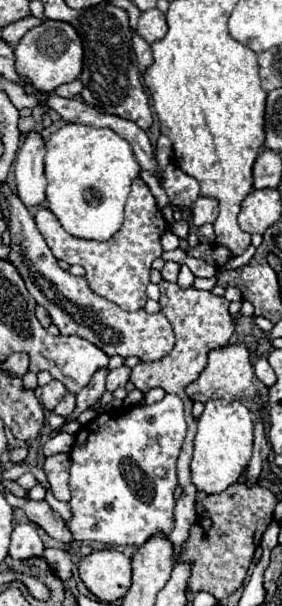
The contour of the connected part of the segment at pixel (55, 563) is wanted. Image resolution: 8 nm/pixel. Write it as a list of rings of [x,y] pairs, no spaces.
[[[45,549],[43,559],[45,559],[45,561],[49,563],[49,567],[59,575],[61,581],[67,581],[67,579],[71,577],[73,563],[71,563],[69,553],[61,553],[59,549]]]

